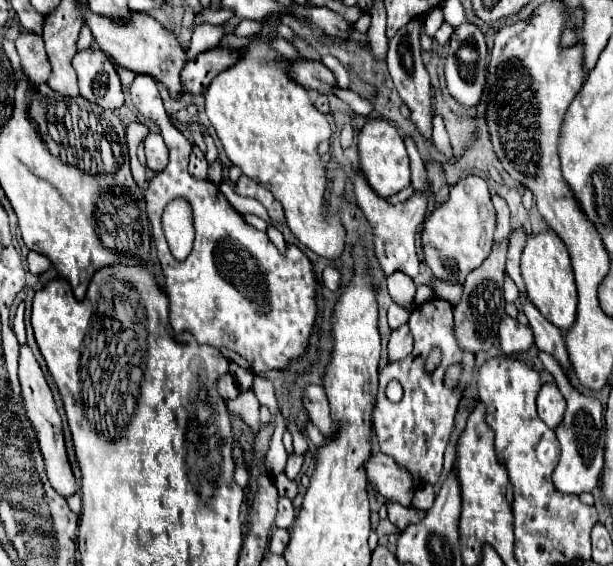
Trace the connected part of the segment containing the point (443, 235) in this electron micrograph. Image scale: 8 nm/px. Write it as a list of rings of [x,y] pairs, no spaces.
[[[467,175],[451,185],[445,203],[437,205],[431,215],[425,217],[421,229],[421,247],[427,267],[435,277],[449,283],[463,283],[467,273],[477,269],[491,253],[495,233],[495,209],[491,207],[491,195],[487,181],[477,175]]]

